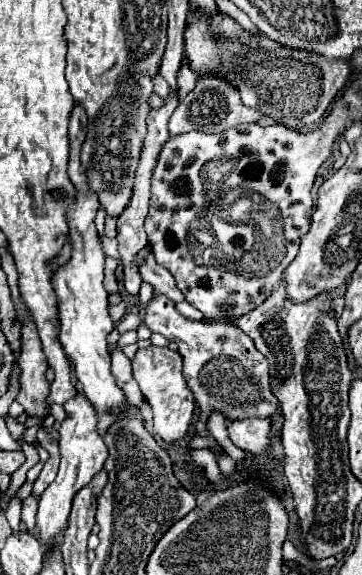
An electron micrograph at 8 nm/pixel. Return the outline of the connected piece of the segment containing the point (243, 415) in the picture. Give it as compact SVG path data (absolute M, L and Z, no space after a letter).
M153 295L145 307L143 325L151 333L159 333L165 339L179 345L183 357L183 375L191 387L199 405L197 433L209 435L205 421L211 411L223 413L229 421L261 417L269 419L277 413L279 401L269 387L269 365L263 353L259 353L245 333L229 325L229 321L191 321L175 309L175 303L163 295Z

